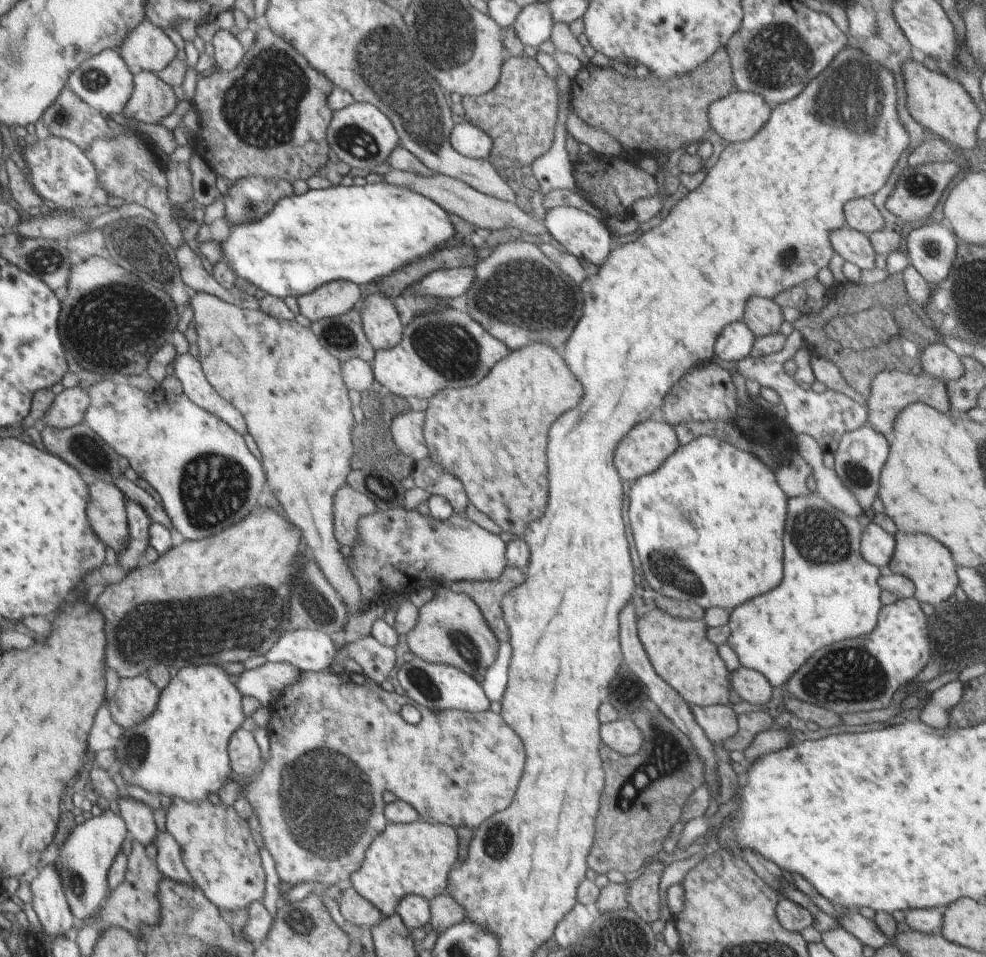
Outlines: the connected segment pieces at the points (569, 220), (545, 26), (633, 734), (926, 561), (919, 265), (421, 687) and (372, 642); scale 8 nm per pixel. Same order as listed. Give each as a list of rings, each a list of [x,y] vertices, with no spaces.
[[[558,206],[551,208],[542,220],[546,230],[566,248],[566,250],[580,260],[592,262],[601,266],[613,248],[612,240],[604,220],[583,210],[569,206]]]
[[[539,1],[523,6],[513,26],[516,36],[524,46],[538,49],[542,42],[550,38],[553,24],[548,6]]]
[[[630,717],[602,724],[600,738],[604,744],[608,744],[608,748],[622,756],[638,754],[644,744],[644,734],[640,732],[640,728],[634,724]]]
[[[898,531],[894,536],[895,550],[888,568],[890,572],[900,574],[914,583],[914,597],[919,603],[936,606],[954,595],[959,584],[958,566],[944,544],[924,533],[906,534]]]
[[[927,221],[915,225],[908,234],[906,248],[910,264],[924,280],[942,282],[956,260],[960,241],[955,232],[944,227],[944,222]]]
[[[415,656],[401,666],[397,678],[408,698],[413,700],[416,706],[422,705],[436,710],[458,709],[473,713],[488,711],[490,708],[491,700],[484,694],[481,684],[455,666],[432,664]]]
[[[372,635],[345,644],[338,650],[334,663],[343,666],[348,658],[352,658],[362,668],[368,679],[379,685],[389,679],[396,664],[394,649],[382,646]]]

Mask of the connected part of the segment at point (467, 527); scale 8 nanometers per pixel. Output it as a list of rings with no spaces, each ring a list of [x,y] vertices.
[[[404,506],[390,510],[376,510],[374,514],[362,516],[356,524],[358,542],[350,548],[350,558],[344,558],[354,580],[360,586],[365,607],[384,601],[388,594],[411,595],[414,591],[433,584],[449,585],[460,581],[484,582],[498,580],[506,567],[507,544],[500,535],[493,534],[466,518],[454,513],[446,520],[436,520],[430,514],[424,516],[417,509],[406,510]]]

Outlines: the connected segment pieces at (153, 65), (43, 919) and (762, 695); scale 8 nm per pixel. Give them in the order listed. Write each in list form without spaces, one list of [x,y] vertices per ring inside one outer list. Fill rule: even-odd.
[[[147,18],[118,49],[126,64],[134,70],[162,72],[176,59],[177,47],[164,33],[164,29],[152,24]]]
[[[46,864],[39,870],[38,875],[31,881],[32,908],[36,911],[42,930],[48,936],[66,936],[68,930],[78,924],[71,913],[68,900],[62,888],[61,870],[56,870],[56,864]]]
[[[740,666],[729,675],[730,688],[749,704],[766,704],[772,698],[770,682],[757,670]]]

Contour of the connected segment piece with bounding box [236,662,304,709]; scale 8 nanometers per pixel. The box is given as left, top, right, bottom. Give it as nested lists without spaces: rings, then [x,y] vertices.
[[[267,662],[255,669],[246,669],[238,677],[236,688],[242,696],[254,696],[263,706],[272,708],[273,690],[284,690],[302,680],[304,671],[288,662]]]

